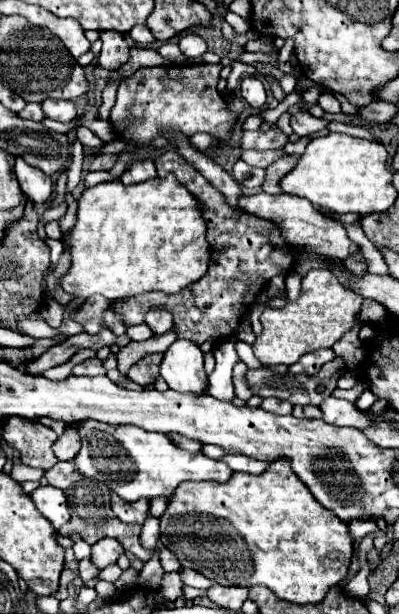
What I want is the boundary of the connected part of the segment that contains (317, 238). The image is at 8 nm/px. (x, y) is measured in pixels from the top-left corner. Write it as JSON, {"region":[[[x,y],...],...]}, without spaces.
{"region":[[[261,192],[255,196],[245,196],[245,200],[241,200],[241,208],[265,220],[281,220],[281,236],[289,240],[289,244],[305,244],[305,248],[313,248],[313,252],[317,254],[333,256],[339,260],[345,260],[359,252],[359,246],[353,240],[349,240],[345,226],[341,222],[323,216],[321,212],[315,210],[313,204],[309,204],[309,200],[301,196],[293,196],[293,194],[271,196]]]}

